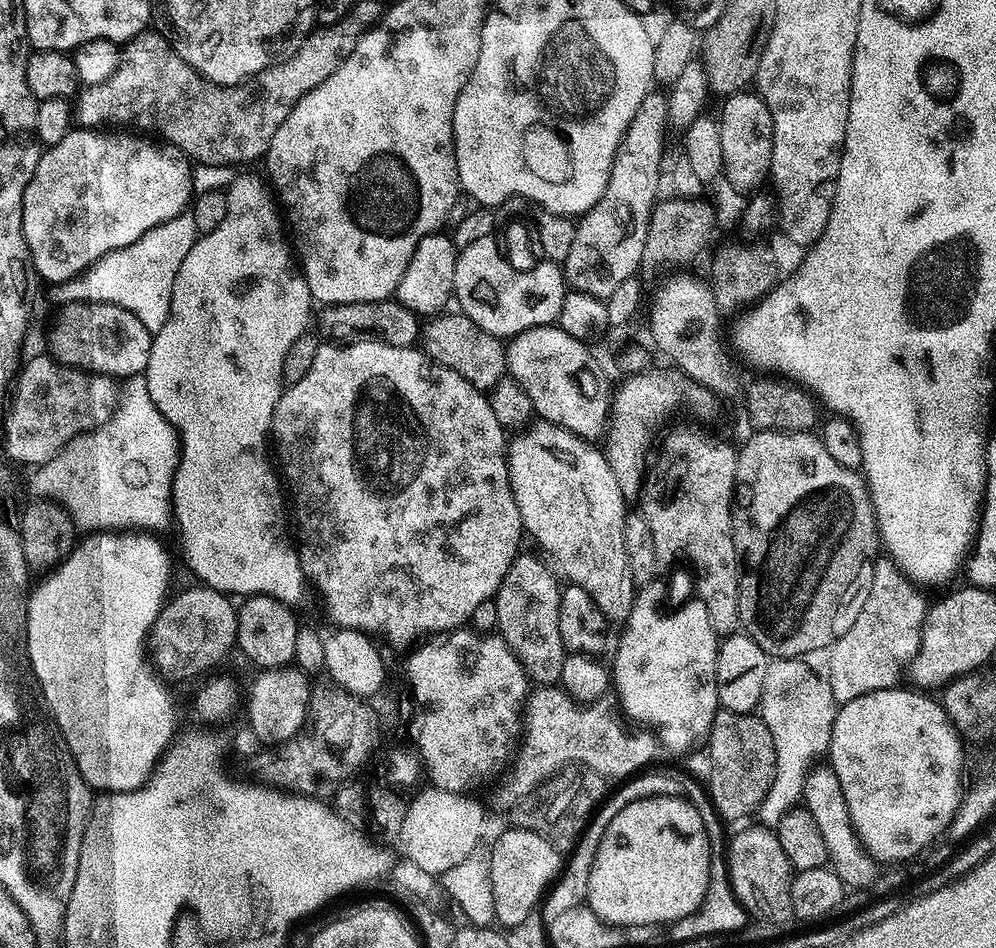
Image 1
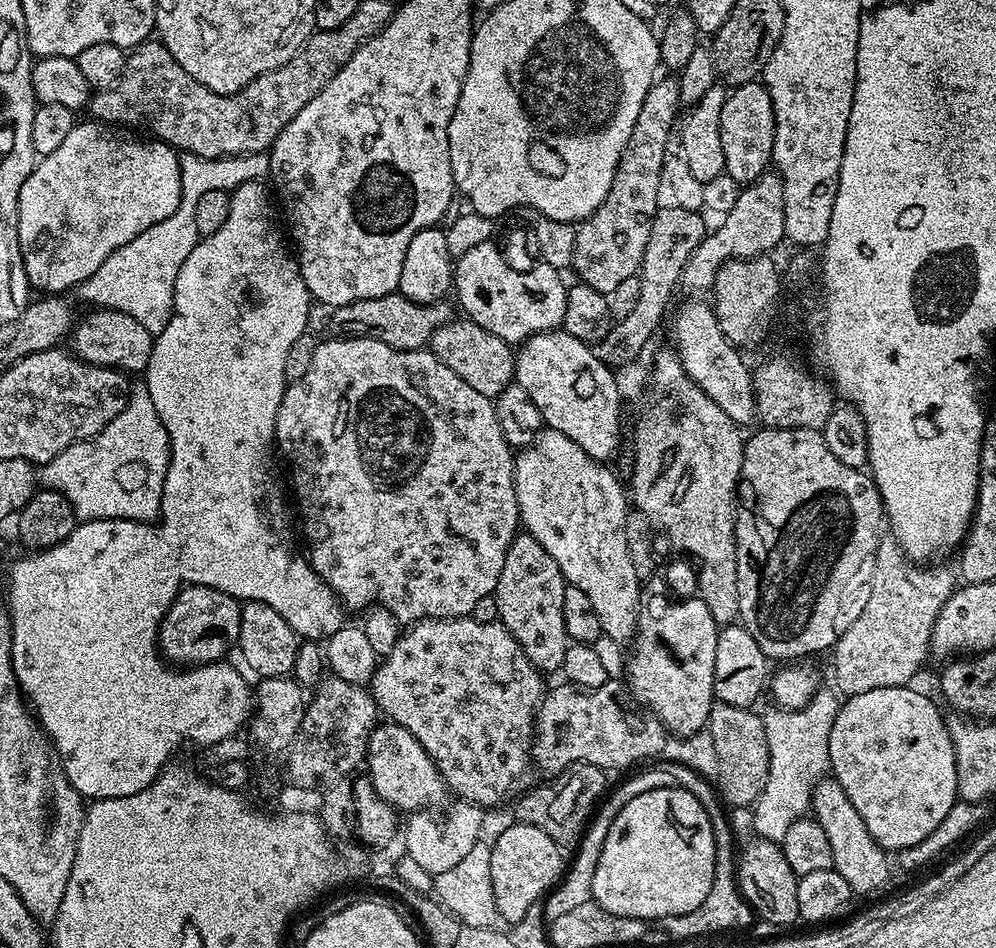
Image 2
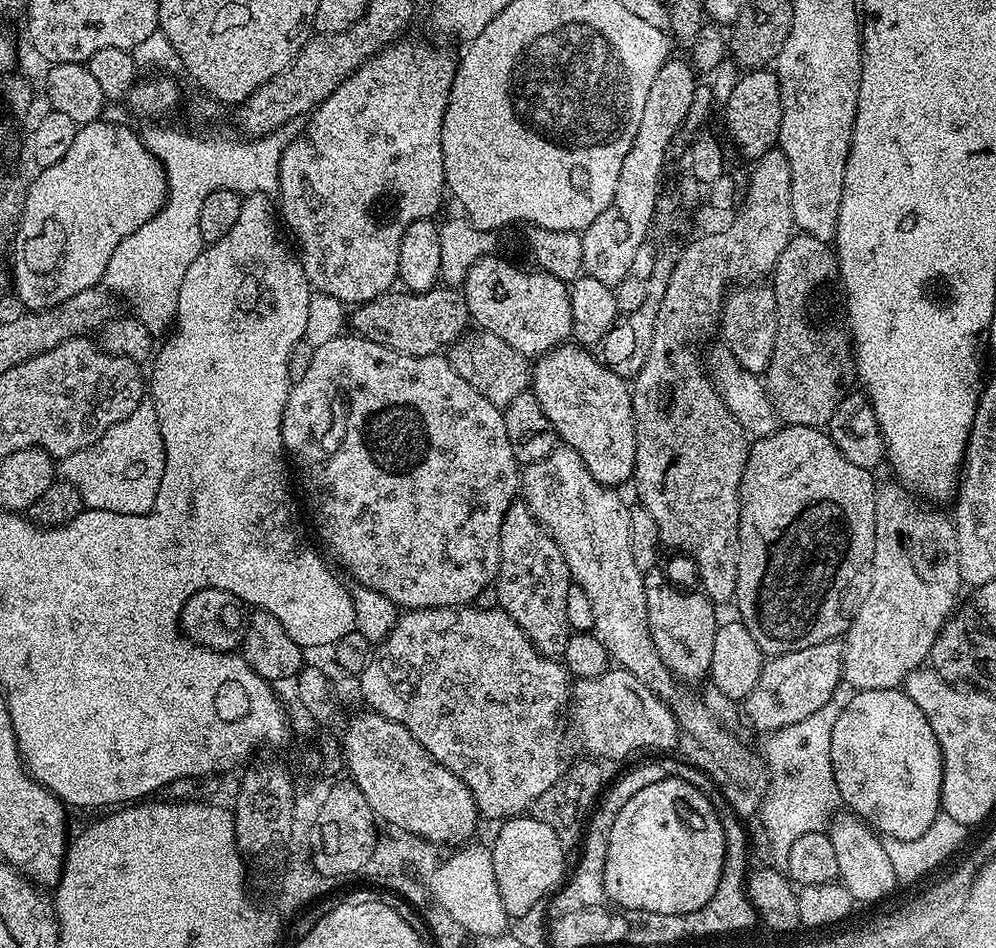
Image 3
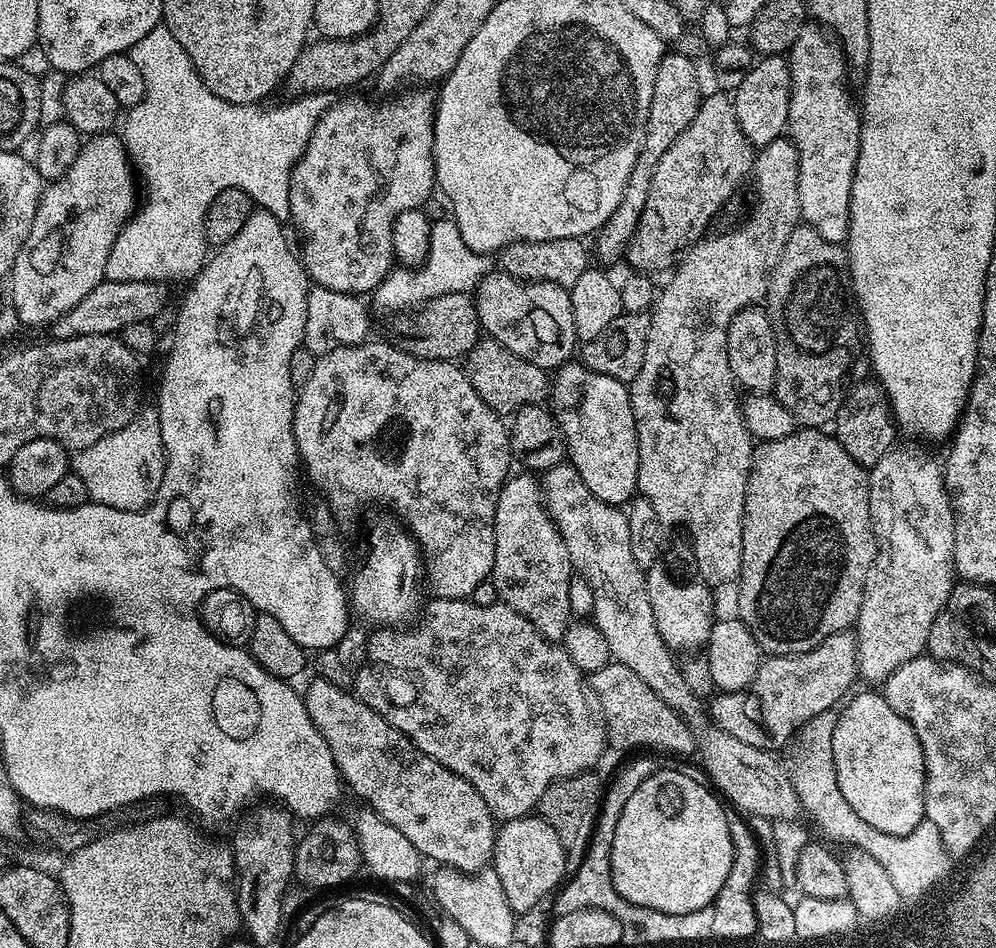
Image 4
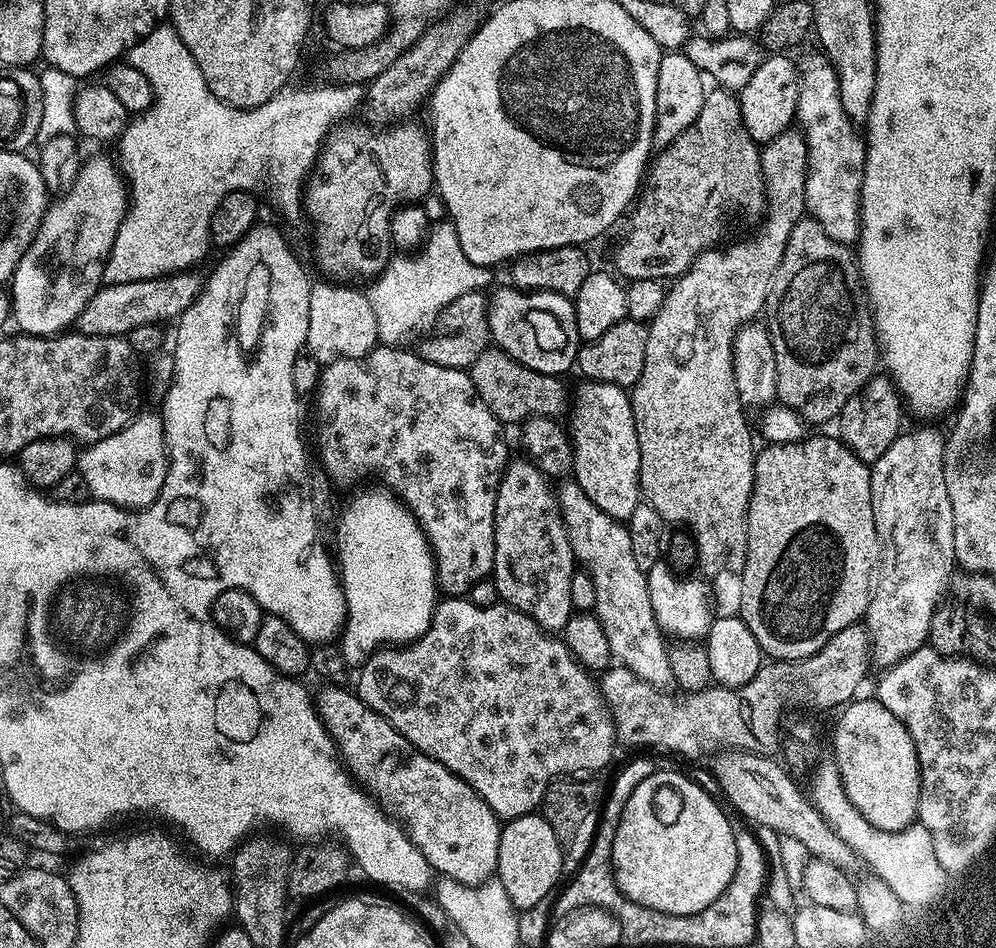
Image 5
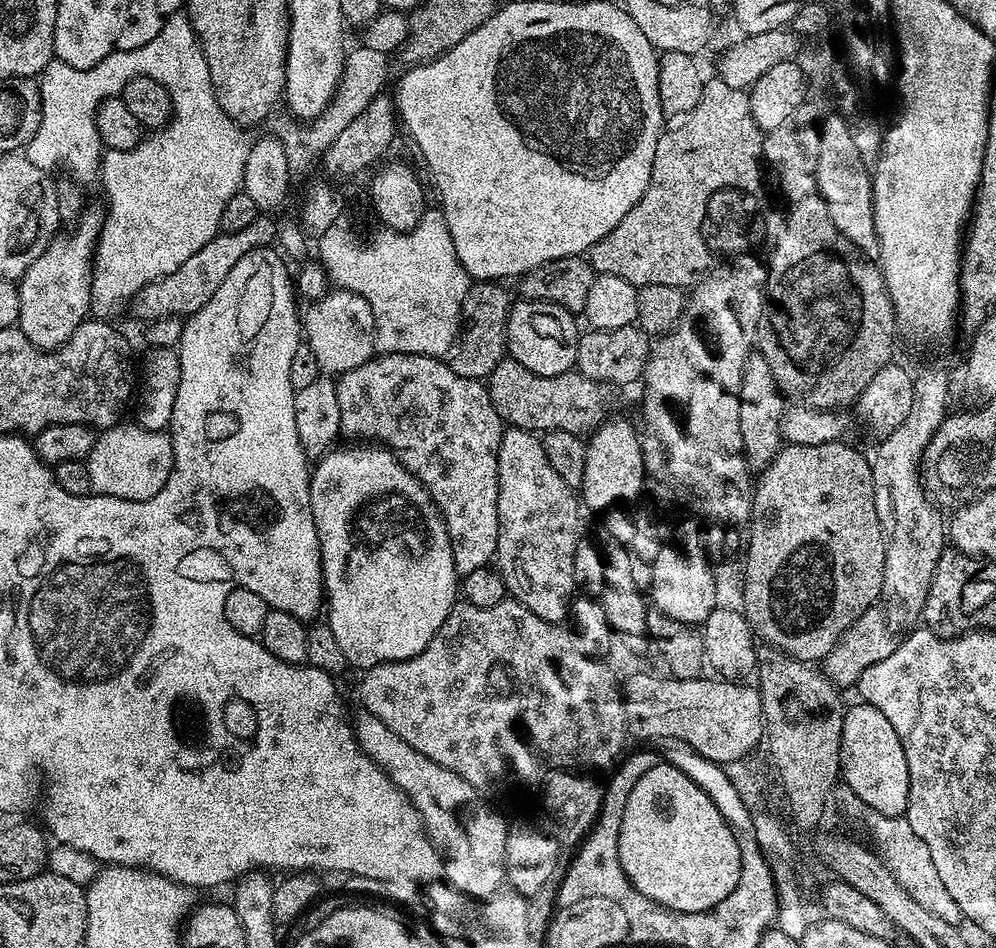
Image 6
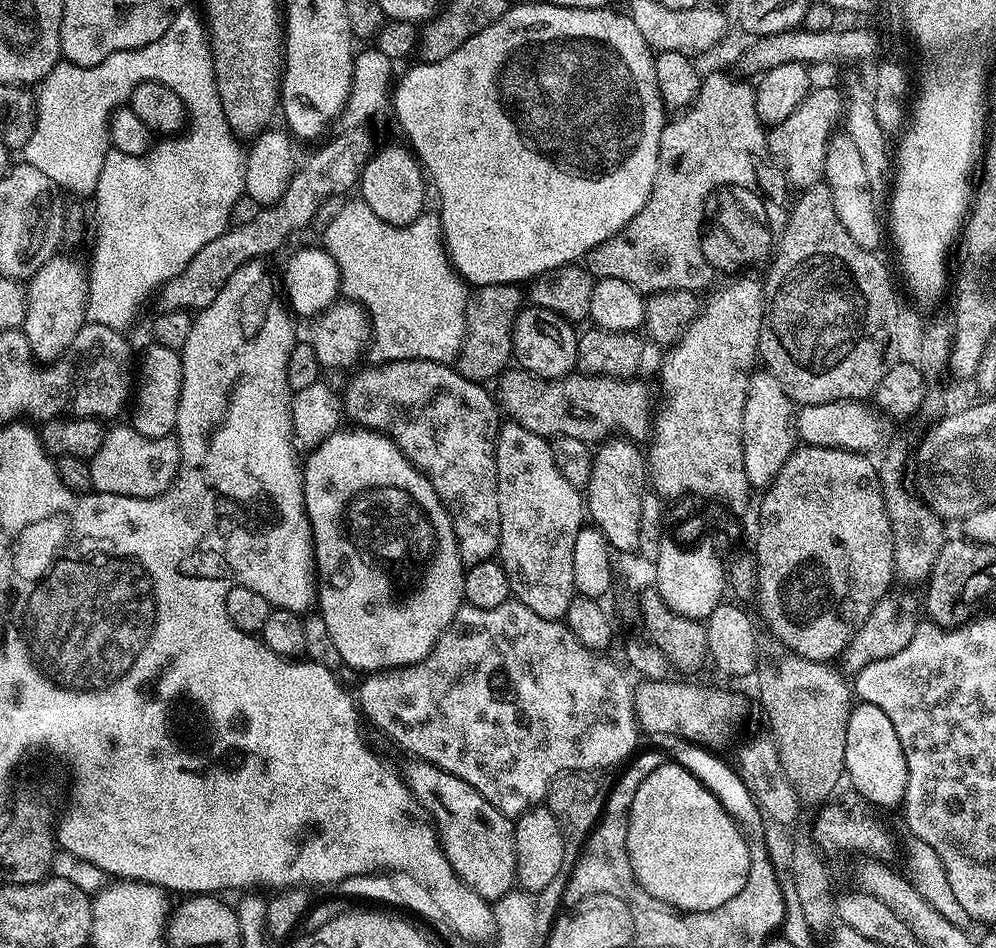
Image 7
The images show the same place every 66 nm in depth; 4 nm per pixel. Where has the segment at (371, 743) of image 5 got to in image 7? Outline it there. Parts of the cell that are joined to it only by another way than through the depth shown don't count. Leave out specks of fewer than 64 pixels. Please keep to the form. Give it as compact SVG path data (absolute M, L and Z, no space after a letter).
M413 759L411 763L408 769L403 769L402 775L408 781L408 788L414 793L418 803L432 817L432 822L440 833L444 853L460 880L489 902L498 901L506 893L513 891L516 884L516 829L513 821L494 806L490 806L490 802L486 802L486 798L482 798L482 794L478 794L474 786L462 782L462 778L425 760Z

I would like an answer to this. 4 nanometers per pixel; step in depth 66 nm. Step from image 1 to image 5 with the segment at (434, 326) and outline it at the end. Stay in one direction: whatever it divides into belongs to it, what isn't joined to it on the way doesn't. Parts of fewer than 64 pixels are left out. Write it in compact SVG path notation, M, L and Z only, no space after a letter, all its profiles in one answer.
M490 346L478 356L478 362L474 362L470 369L470 375L474 382L474 390L478 390L478 398L486 402L490 414L499 418L501 425L519 425L531 416L550 416L560 418L570 408L570 388L563 383L561 377L542 374L530 370L519 364L514 358L510 358L502 349Z

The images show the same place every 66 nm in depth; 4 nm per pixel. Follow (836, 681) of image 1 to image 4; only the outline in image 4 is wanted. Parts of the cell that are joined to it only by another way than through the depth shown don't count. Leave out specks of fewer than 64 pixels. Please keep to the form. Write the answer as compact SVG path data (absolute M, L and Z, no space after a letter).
M893 446L891 450L882 458L878 458L876 464L871 465L868 472L868 497L870 498L870 518L872 519L872 529L876 535L876 560L872 564L870 579L864 590L864 601L860 607L860 613L854 625L856 634L856 671L859 679L869 680L869 685L880 686L884 681L898 670L906 662L910 662L916 656L921 655L927 649L930 638L930 626L934 626L934 618L944 609L944 603L948 601L948 595L952 593L954 587L954 577L956 576L956 563L954 562L954 522L956 516L952 513L952 501L948 495L948 490L944 483L944 469L941 461L935 460L932 456L927 456L924 452L919 452L916 448L900 448Z

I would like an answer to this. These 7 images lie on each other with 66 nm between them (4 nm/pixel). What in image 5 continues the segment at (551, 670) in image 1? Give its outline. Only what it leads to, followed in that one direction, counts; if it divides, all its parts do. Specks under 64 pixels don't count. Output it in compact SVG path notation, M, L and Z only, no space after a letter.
M515 460L500 474L494 514L494 562L490 578L496 584L503 603L534 618L534 622L538 622L538 626L545 632L560 634L574 611L570 598L570 578L574 578L578 570L578 561L572 553L568 528L564 525L557 493L548 485L551 484L549 477L538 471L531 460Z

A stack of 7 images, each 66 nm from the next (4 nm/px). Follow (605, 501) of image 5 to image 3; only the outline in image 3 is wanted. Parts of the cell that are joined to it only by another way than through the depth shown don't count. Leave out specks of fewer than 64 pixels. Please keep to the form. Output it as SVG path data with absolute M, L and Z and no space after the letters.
M565 342L535 357L530 368L530 391L536 395L546 418L554 426L557 437L586 462L586 470L600 484L621 486L633 479L636 471L636 423L632 413L632 390L629 381L604 367L587 347Z

